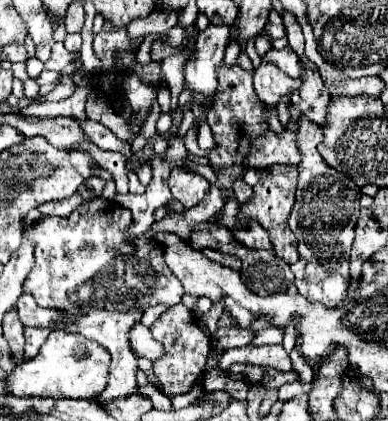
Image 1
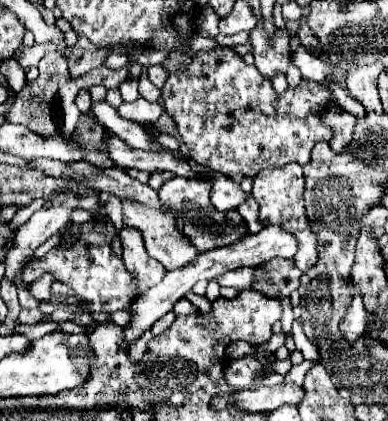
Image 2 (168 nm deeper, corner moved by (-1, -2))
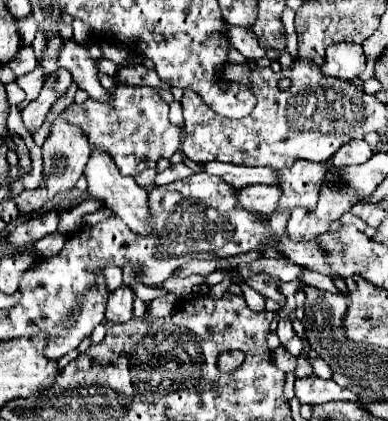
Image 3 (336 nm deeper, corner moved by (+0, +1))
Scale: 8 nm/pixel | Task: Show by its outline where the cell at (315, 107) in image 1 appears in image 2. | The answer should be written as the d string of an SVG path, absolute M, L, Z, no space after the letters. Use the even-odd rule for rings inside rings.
M326 104L326 108L322 110L322 122L334 132L334 136L330 140L330 148L334 152L342 154L346 144L352 140L352 130L354 130L356 116L348 114L346 110L342 110L336 104Z

